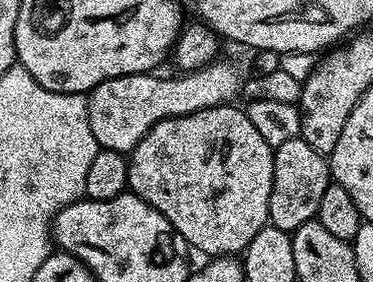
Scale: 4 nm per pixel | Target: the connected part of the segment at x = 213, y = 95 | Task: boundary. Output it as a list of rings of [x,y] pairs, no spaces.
[[[219,58],[195,72],[175,75],[175,80],[170,76],[158,75],[162,74],[137,72],[117,76],[90,89],[86,96],[88,120],[99,149],[129,154],[140,138],[144,138],[144,134],[156,126],[156,122],[229,104],[235,99],[233,96],[237,97],[240,92],[238,72],[225,58]]]

